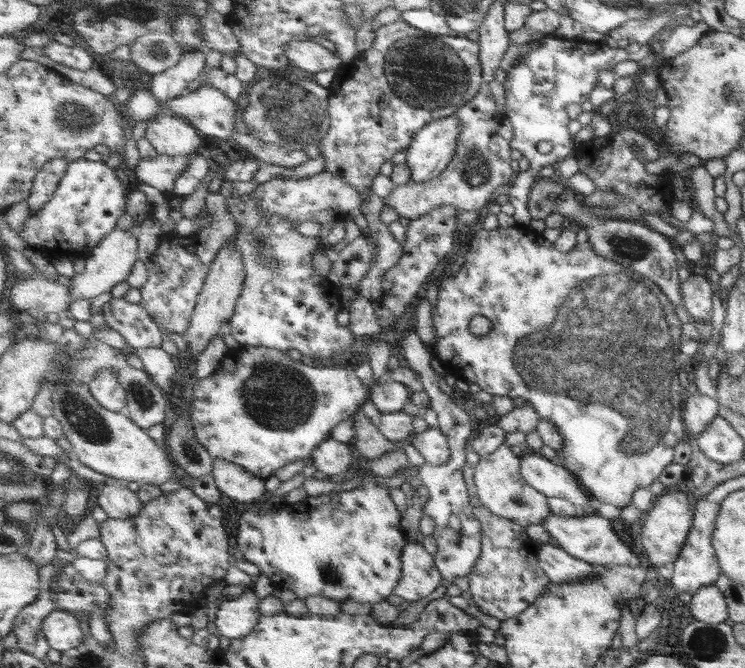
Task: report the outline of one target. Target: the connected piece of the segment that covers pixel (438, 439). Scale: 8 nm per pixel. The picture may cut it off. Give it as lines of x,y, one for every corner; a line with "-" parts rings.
429,427
421,434
414,435
410,443
420,450
430,465
448,464
452,460
453,450
448,435
440,427

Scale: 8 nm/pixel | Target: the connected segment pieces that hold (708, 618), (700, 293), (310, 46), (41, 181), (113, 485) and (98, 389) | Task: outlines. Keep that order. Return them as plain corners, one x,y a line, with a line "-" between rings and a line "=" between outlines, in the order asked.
715,584
700,587
692,595
688,606
690,614
700,622
724,623
729,617
726,599
=
691,274
686,282
680,284
682,301
686,312
693,319
706,319
713,314
713,292
704,275
=
294,41
286,49
287,57
295,66
316,74
322,70
338,70
344,59
337,53
332,52
313,41
=
63,158
50,159
35,180
33,193
29,203
33,210
33,218
38,218
39,212
56,196
62,179
66,176
71,160
=
107,480
99,495
99,506
112,518
125,519
139,515
146,500
139,497
121,481
=
100,371
100,374
89,385
102,406
119,413
126,412
129,406
129,392
121,383
116,371

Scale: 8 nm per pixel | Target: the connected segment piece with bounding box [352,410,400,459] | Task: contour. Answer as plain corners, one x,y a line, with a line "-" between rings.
362,410
352,418
355,421
355,439
353,445
368,459
377,459
388,451
400,449
393,440
388,439
380,430
378,424

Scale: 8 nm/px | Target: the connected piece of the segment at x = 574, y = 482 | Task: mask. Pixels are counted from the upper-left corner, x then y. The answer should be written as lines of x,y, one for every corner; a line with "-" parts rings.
532,450
526,451
521,457
522,476
534,488
541,490
549,497
567,498
585,509
595,499
582,484
580,477
573,474
568,467
556,464
552,459
549,460

